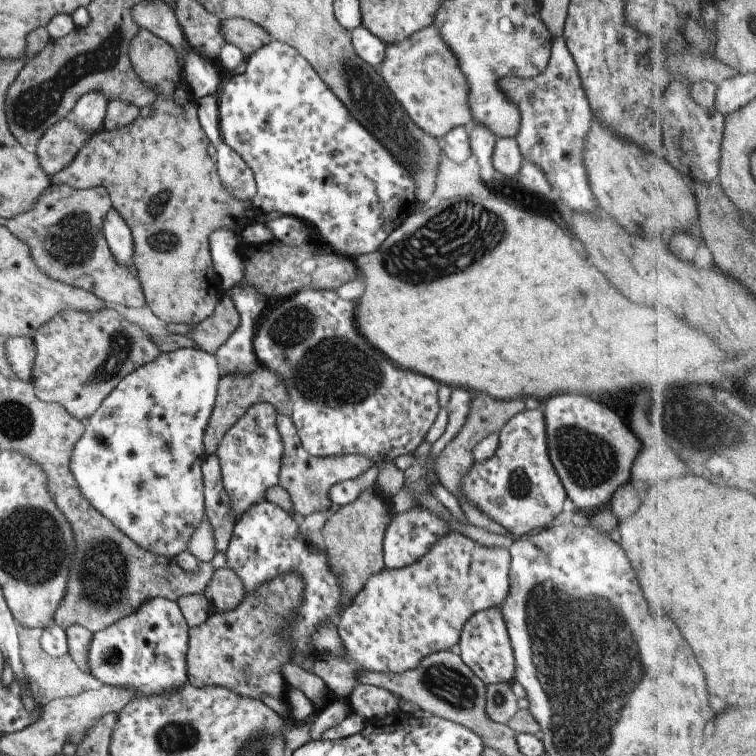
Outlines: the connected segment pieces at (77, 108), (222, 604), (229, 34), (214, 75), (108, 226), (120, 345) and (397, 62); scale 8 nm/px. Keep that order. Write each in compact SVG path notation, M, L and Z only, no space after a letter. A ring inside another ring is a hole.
M86 92L76 100L70 116L82 129L96 131L104 121L106 101L102 92Z
M224 565L220 569L214 569L202 593L206 596L209 606L213 606L211 611L234 609L242 599L242 582Z
M242 18L221 19L218 29L225 42L235 45L245 58L271 40L260 26Z
M188 46L188 53L184 56L183 82L191 96L198 99L205 95L216 95L219 74L215 71L213 61L201 57Z
M112 206L102 218L101 232L115 262L128 266L135 275L136 270L132 266L131 233L121 215Z
M107 304L94 313L67 309L54 314L37 328L31 340L35 358L29 381L35 396L44 403L61 405L83 422L126 374L150 363L160 353L139 325L127 321Z
M431 24L405 40L386 45L384 53L377 73L417 128L436 139L444 137L453 127L471 124L466 76L437 27Z

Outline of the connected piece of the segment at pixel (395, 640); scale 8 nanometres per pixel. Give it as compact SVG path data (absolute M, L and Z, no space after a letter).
M451 531L434 543L432 547L415 562L398 569L381 569L380 573L373 575L364 582L363 588L353 597L353 600L337 616L336 629L342 646L342 653L334 655L333 653L321 653L313 661L311 671L323 680L324 686L335 693L339 698L348 698L350 690L358 683L357 672L368 670L369 672L393 672L395 674L408 672L414 669L420 663L423 657L430 654L455 649L458 638L465 622L469 620L472 614L477 611L488 609L489 607L500 607L508 593L508 568L510 565L509 551L505 547L487 546L478 543L466 534L459 531Z

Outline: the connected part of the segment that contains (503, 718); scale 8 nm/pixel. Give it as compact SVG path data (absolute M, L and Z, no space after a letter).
M497 683L485 686L485 714L493 722L505 725L518 709L510 685L511 683Z

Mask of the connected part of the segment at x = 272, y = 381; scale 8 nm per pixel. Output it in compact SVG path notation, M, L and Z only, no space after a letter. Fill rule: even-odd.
M257 366L251 375L227 375L221 374L216 386L216 395L213 408L209 415L209 420L203 431L202 443L204 454L214 454L217 443L225 434L225 431L251 406L251 403L267 400L274 406L279 415L290 414L289 395L285 383L277 373L265 367Z

